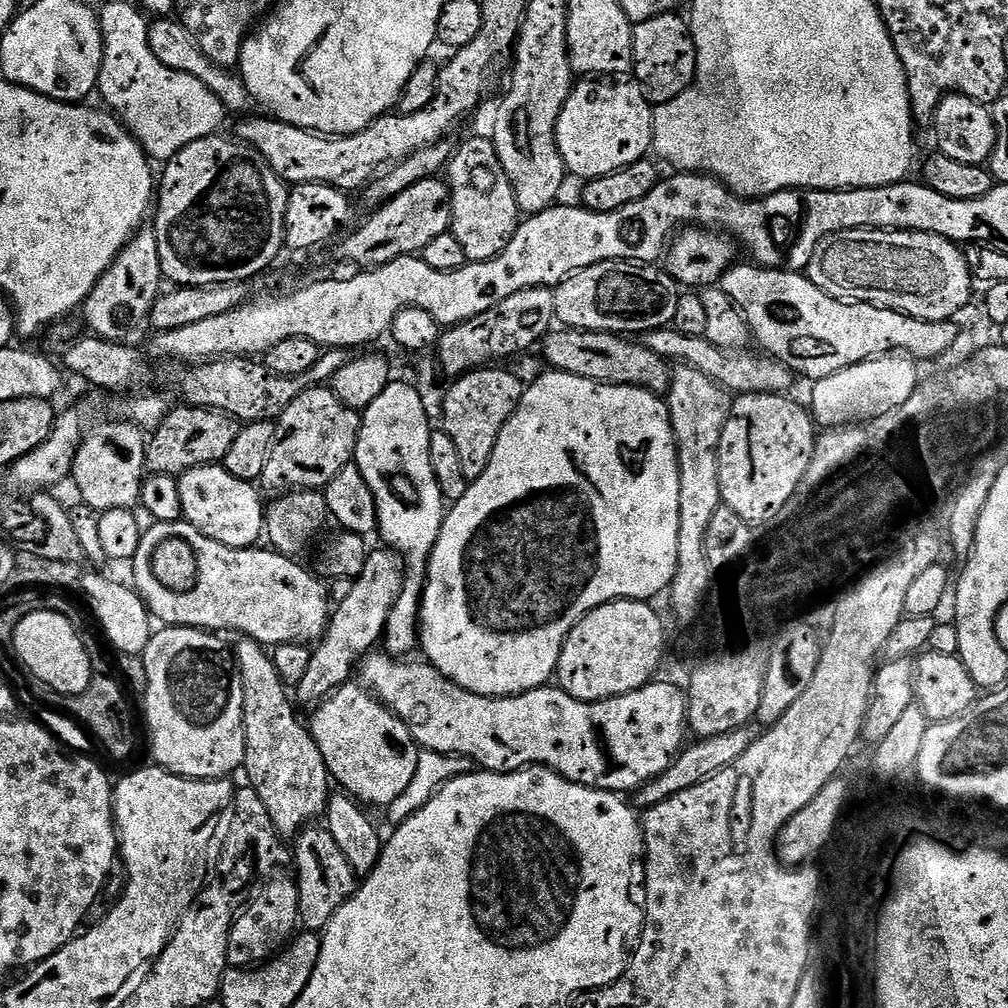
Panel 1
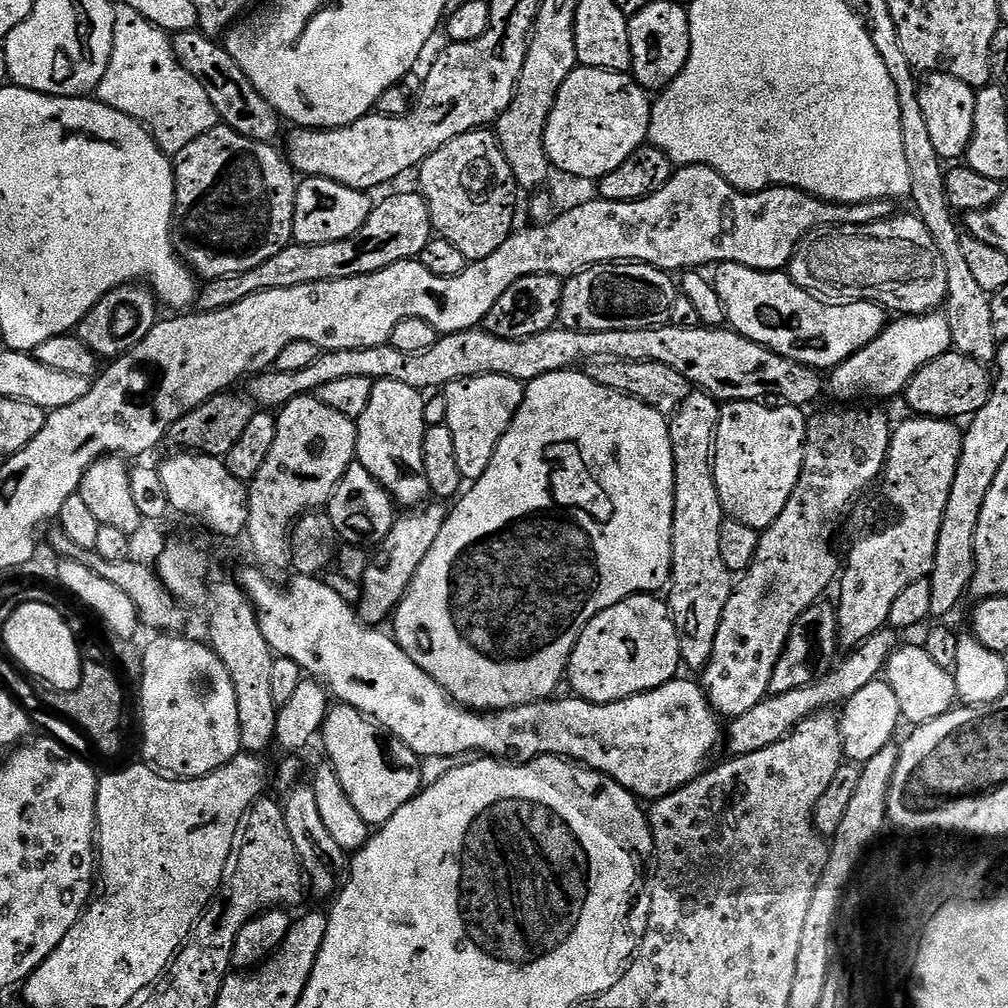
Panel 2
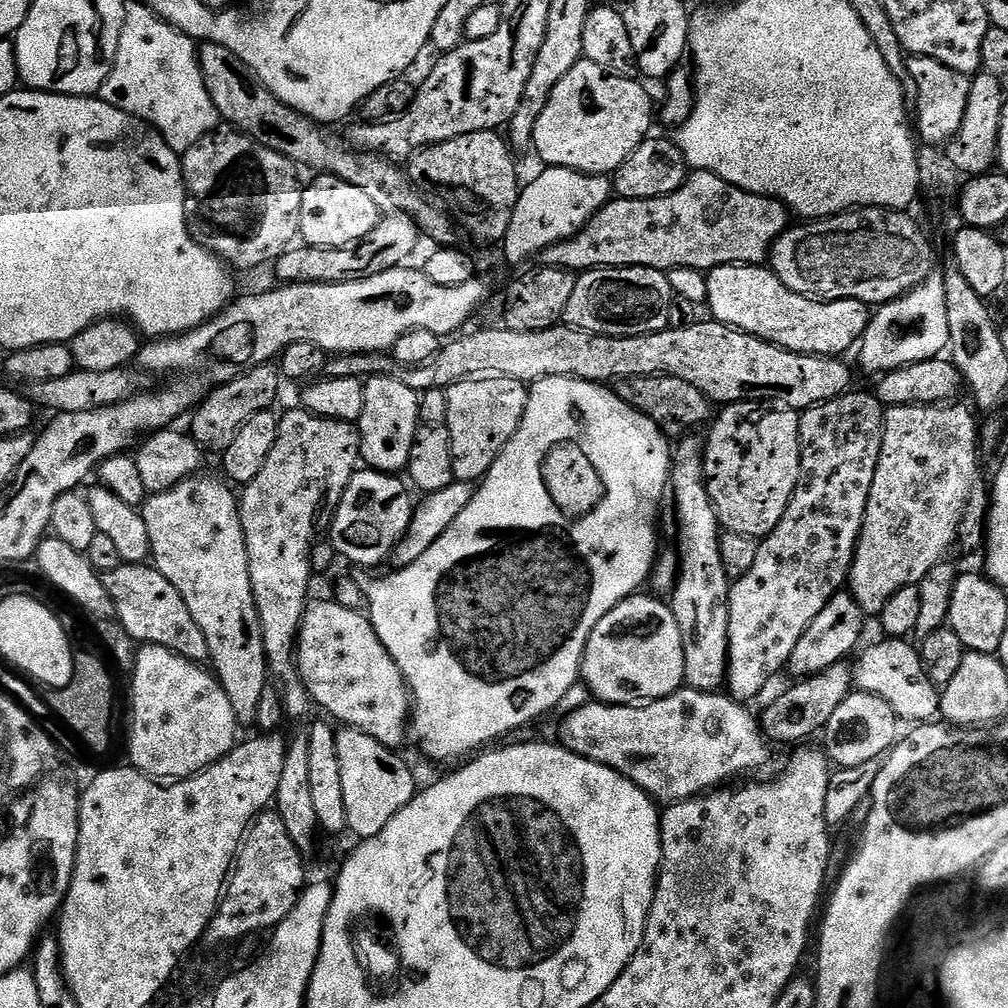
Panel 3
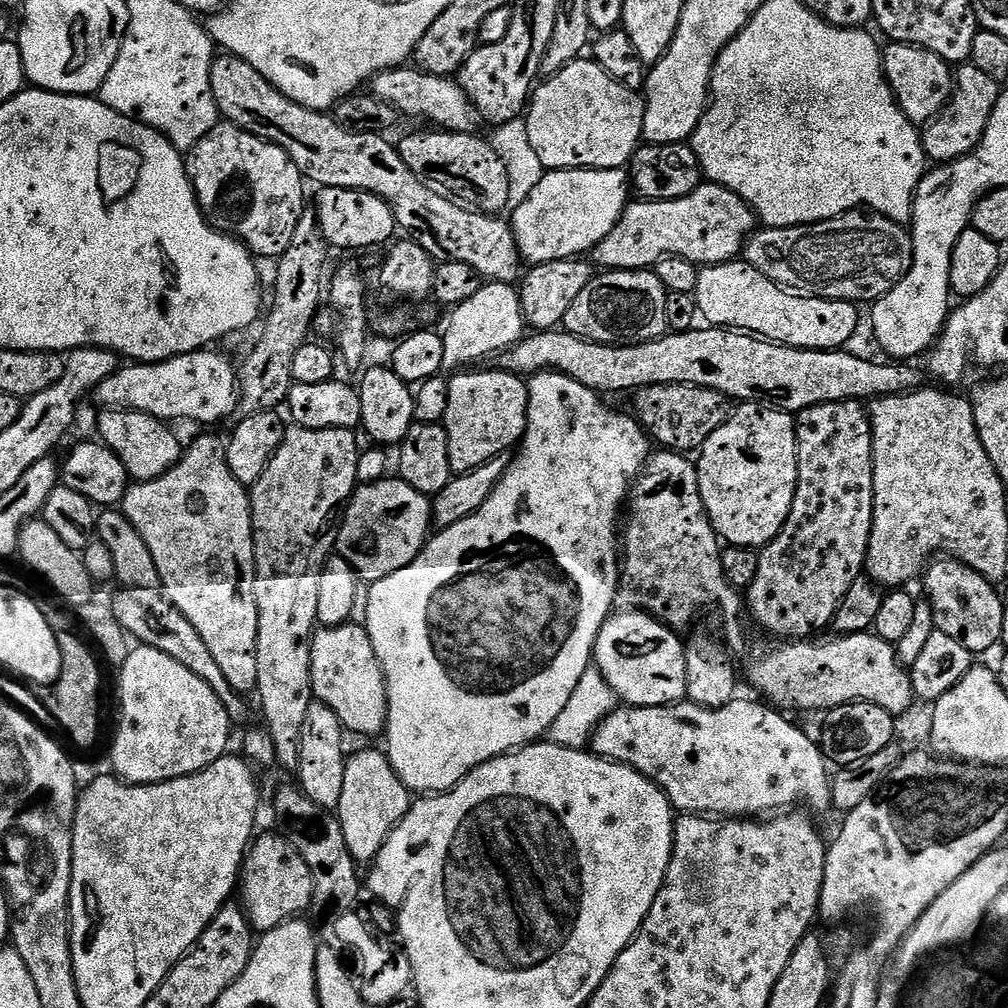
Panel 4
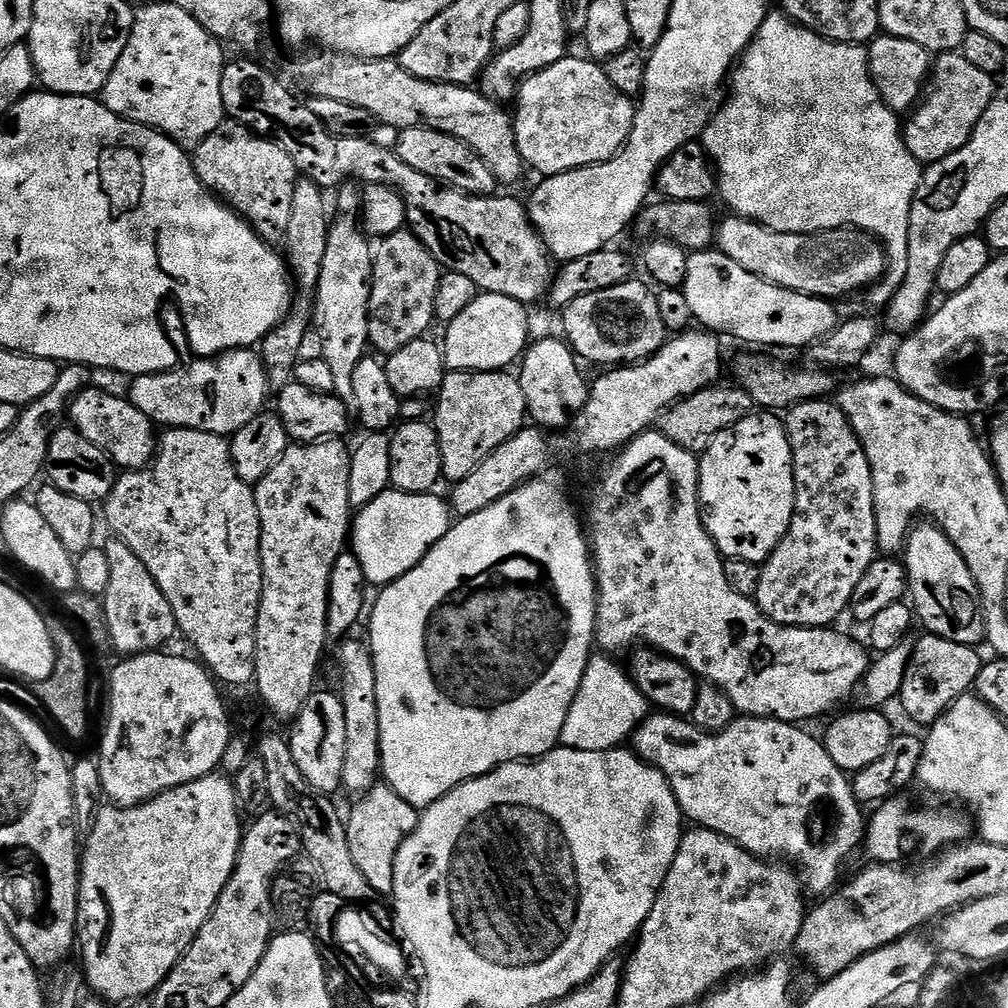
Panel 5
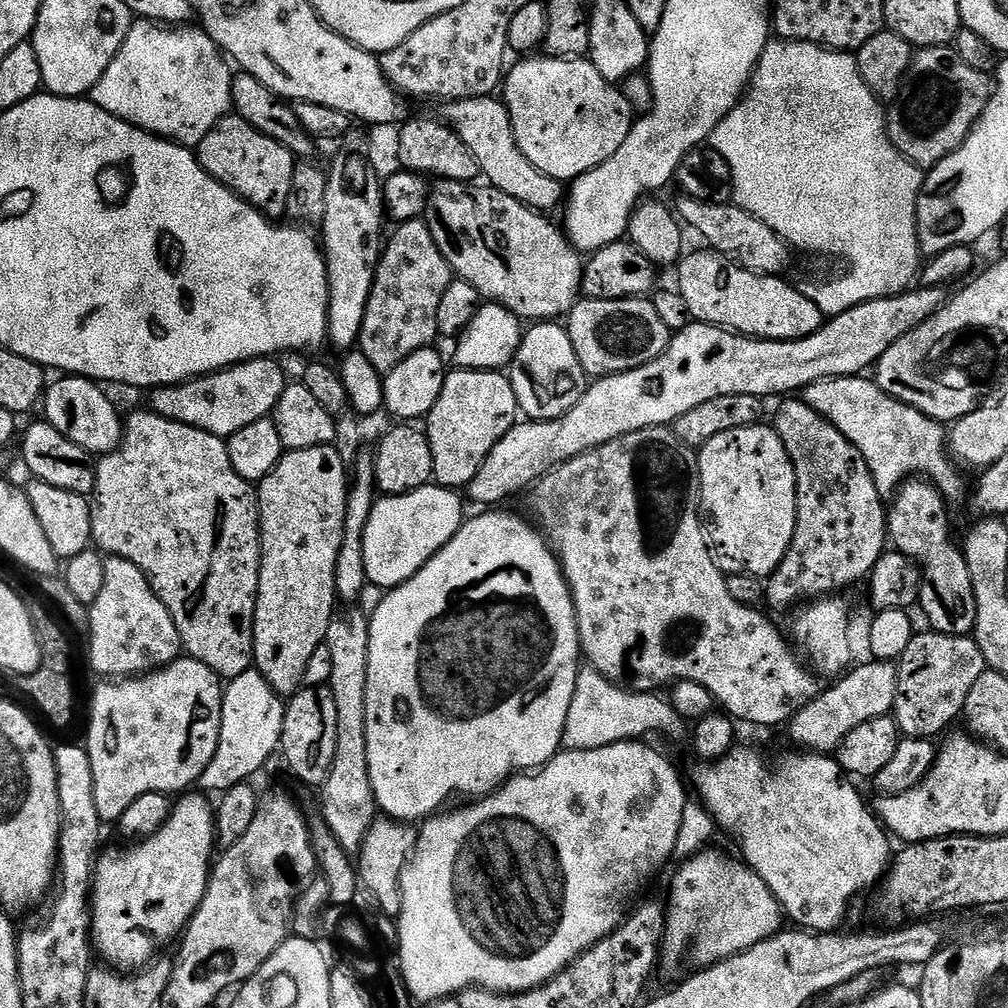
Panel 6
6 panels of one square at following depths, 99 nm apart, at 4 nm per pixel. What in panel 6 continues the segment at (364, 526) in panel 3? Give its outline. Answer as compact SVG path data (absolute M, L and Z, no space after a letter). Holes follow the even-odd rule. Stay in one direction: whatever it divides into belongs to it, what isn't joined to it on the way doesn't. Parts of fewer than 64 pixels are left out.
M435 482L401 496L381 495L370 510L364 534L367 583L391 590L414 578L414 574L418 574L418 570L432 560L432 555L440 552L462 527L466 513L465 501L462 496L460 501L460 496L459 491L442 488Z

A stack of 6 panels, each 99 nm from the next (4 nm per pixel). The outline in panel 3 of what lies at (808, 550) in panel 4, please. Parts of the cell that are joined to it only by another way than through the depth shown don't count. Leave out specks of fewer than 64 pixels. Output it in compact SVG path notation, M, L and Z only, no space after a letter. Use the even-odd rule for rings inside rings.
M849 390L844 395L834 398L825 404L815 404L812 408L803 409L800 418L800 477L798 486L786 506L786 514L782 514L782 522L774 526L769 536L763 537L758 543L758 558L754 558L754 566L742 579L735 581L728 590L728 678L726 681L727 695L733 700L749 702L755 696L764 692L764 687L781 671L788 667L790 654L794 654L794 646L798 646L798 638L806 634L806 626L826 610L826 602L834 598L836 592L841 591L849 583L852 570L852 559L856 553L856 543L860 541L862 522L866 514L866 502L870 498L870 486L874 486L874 470L878 470L878 458L882 454L882 434L884 433L885 405L871 391L856 392Z

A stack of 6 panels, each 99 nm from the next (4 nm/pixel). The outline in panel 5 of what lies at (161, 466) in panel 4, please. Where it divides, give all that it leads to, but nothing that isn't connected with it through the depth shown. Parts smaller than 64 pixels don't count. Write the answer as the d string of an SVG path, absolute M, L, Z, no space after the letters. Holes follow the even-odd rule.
M89 386L75 396L70 405L70 424L76 431L82 433L90 442L97 444L105 454L112 457L112 463L120 470L131 470L134 468L146 468L152 463L158 447L158 436L154 431L152 419L138 406L132 404L131 399L115 396L112 392L103 392L97 386Z

